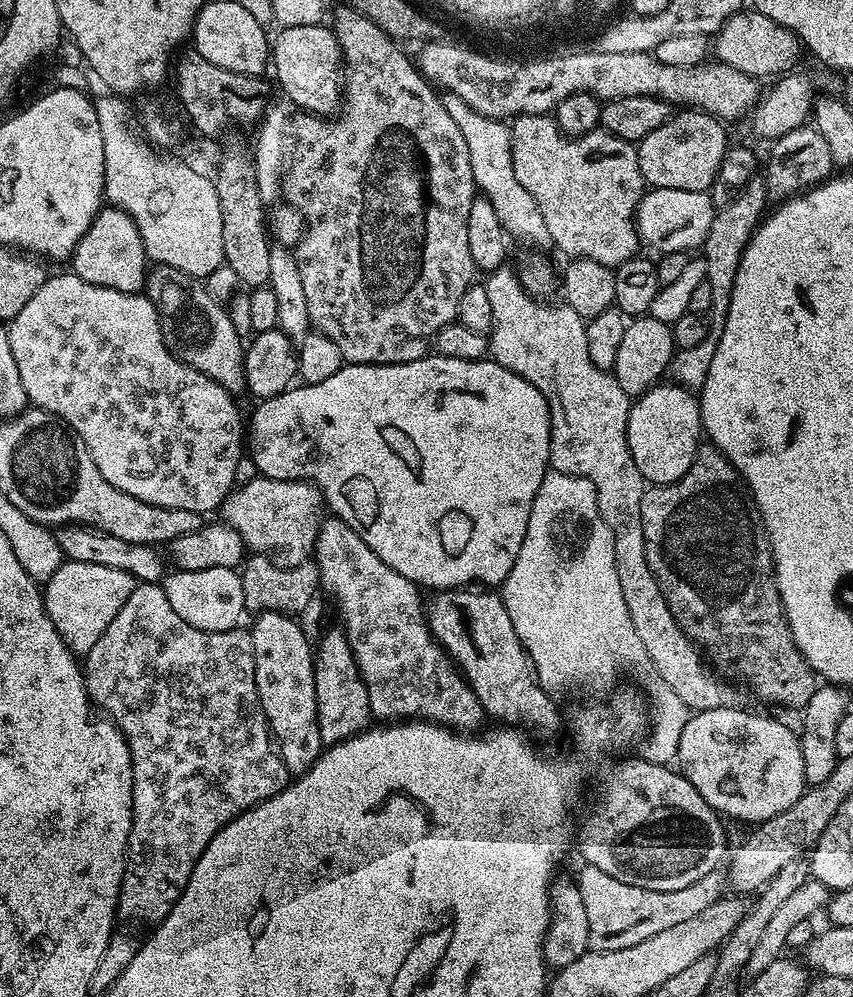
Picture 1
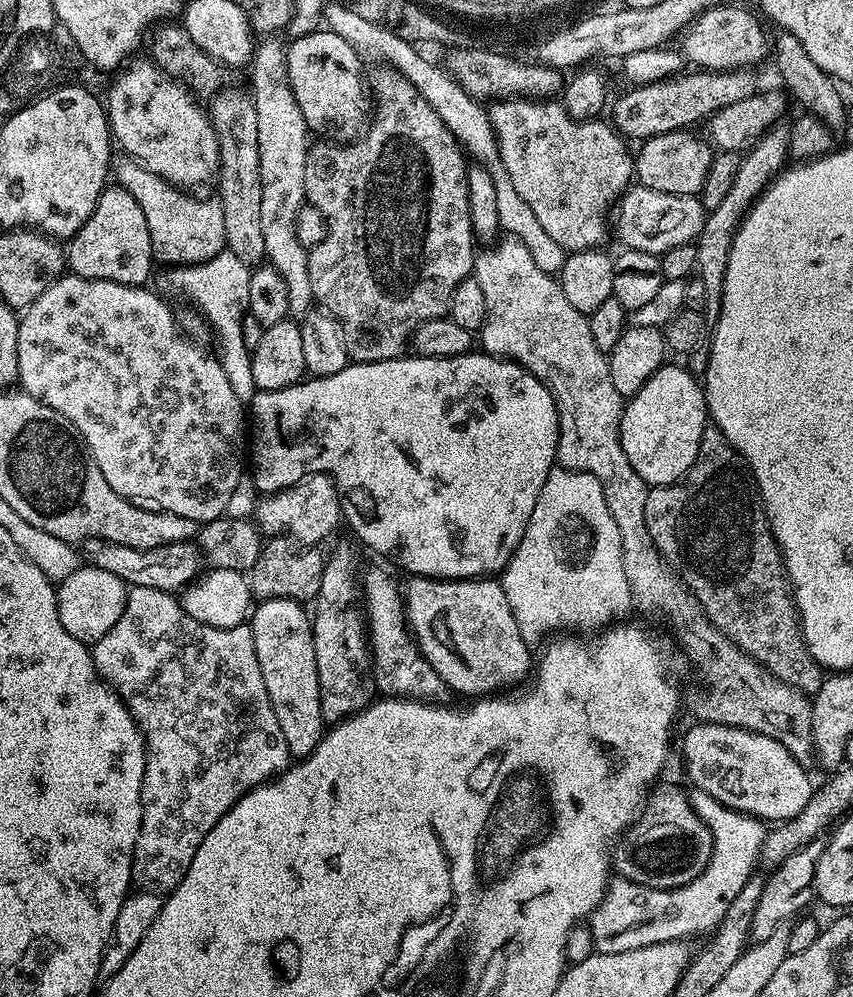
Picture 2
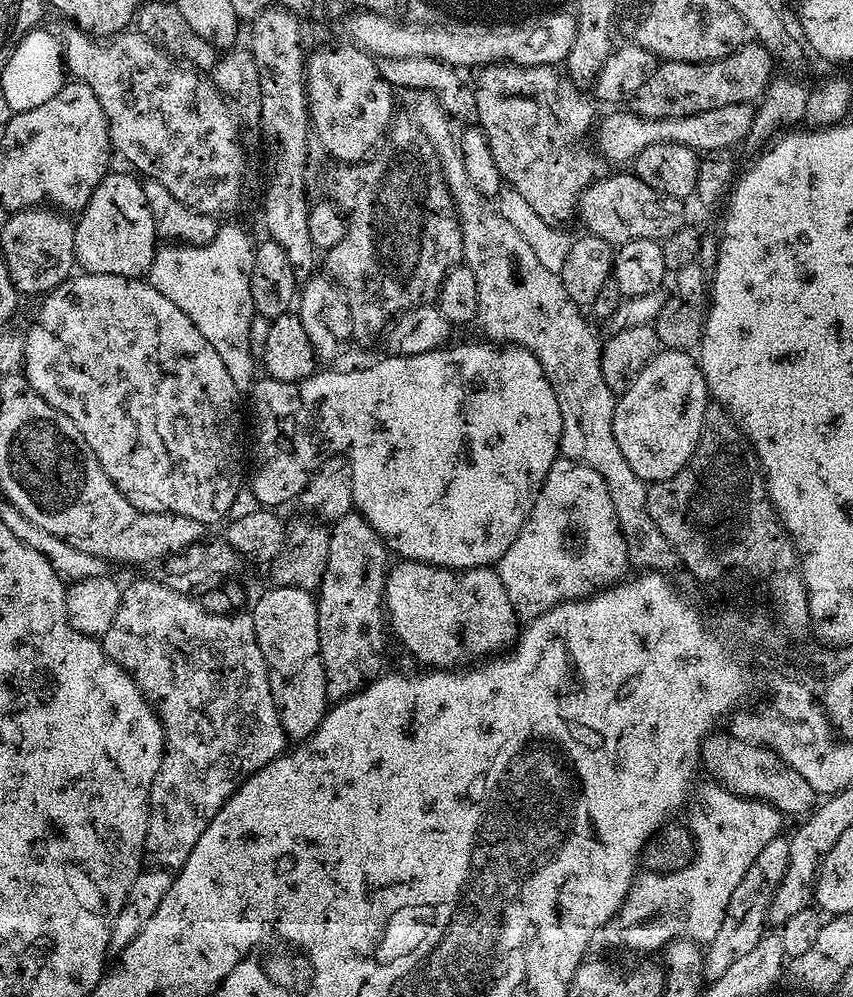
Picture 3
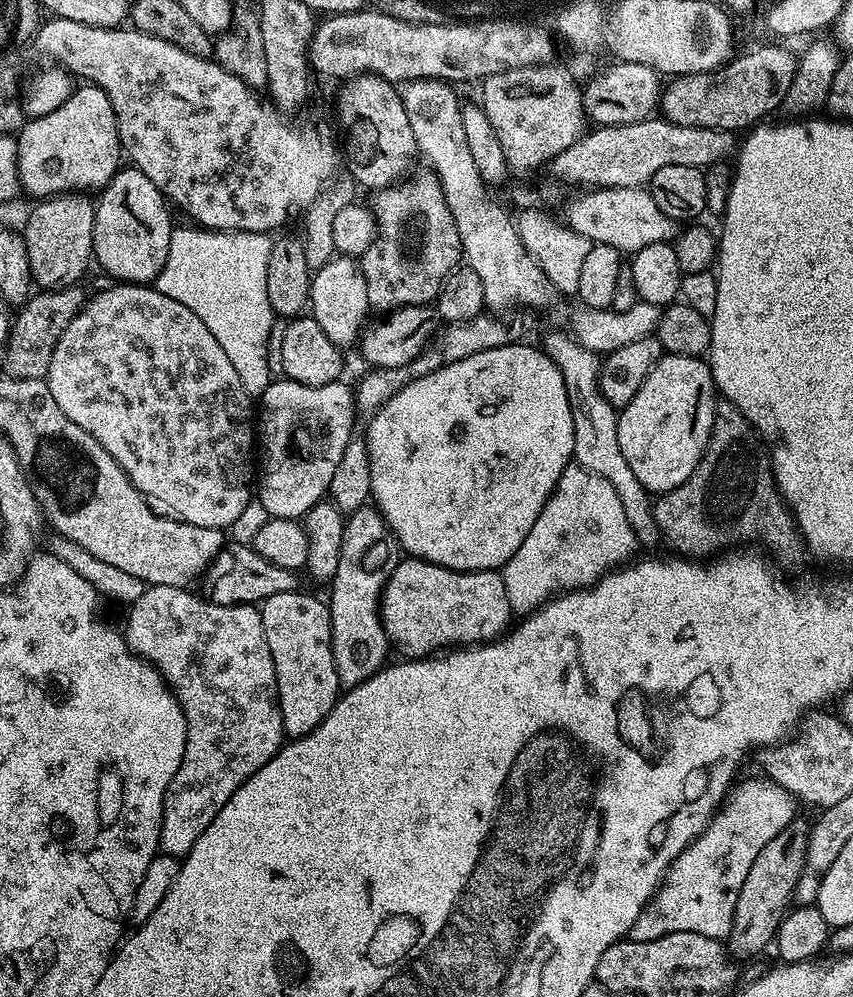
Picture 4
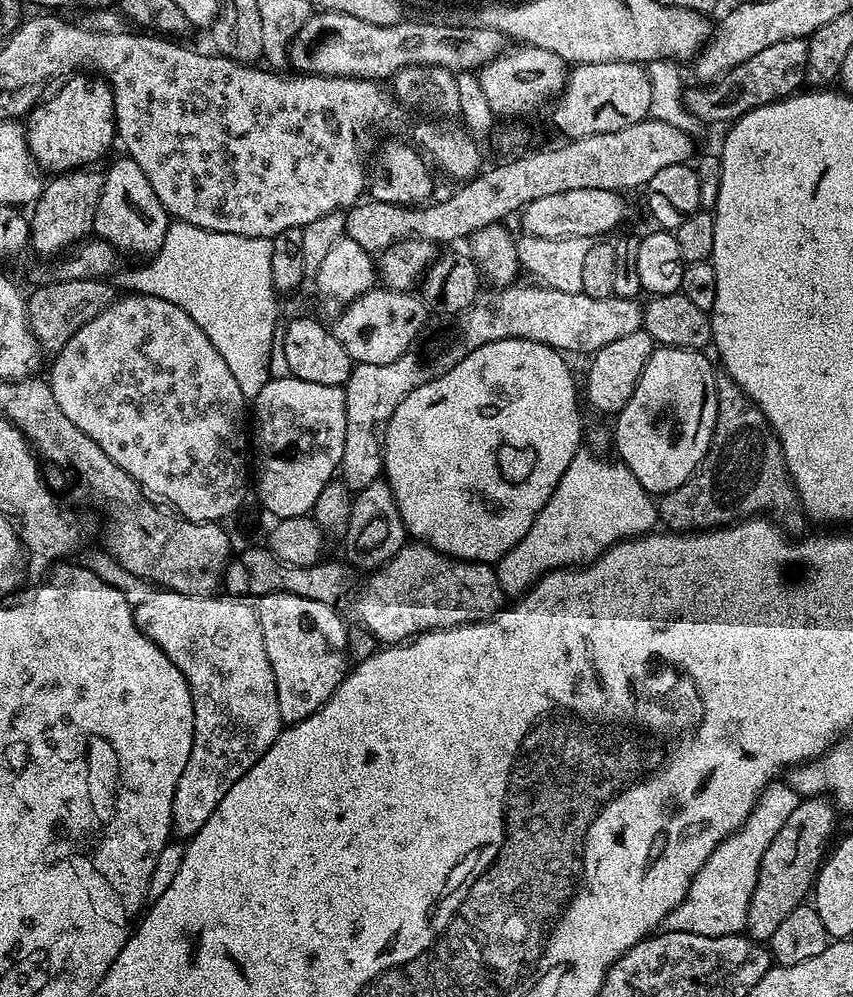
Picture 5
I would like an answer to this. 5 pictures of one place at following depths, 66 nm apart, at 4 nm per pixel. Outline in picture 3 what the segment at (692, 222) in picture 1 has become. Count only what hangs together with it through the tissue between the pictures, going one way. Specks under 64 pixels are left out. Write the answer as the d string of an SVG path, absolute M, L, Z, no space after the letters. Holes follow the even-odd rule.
M634 174L604 179L597 179L596 183L590 185L587 191L580 196L578 220L588 227L585 229L591 235L602 238L610 245L619 246L638 238L662 242L670 234L685 227L685 205L681 201L655 192Z

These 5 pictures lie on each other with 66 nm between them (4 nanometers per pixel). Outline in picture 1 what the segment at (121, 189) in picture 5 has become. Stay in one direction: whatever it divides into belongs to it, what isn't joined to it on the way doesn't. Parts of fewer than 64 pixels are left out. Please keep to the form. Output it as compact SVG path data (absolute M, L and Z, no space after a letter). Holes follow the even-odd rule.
M101 207L94 222L82 234L78 246L70 257L71 275L82 278L94 286L106 286L119 292L140 292L145 287L150 271L150 259L144 252L143 240L139 236L134 218L121 208Z

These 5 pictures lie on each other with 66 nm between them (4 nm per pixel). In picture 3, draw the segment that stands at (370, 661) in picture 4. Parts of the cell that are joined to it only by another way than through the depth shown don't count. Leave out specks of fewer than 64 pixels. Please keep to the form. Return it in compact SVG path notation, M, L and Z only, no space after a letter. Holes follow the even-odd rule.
M355 510L331 521L328 537L330 558L326 558L326 574L316 596L318 646L326 670L326 694L329 701L339 702L385 671L384 581L390 571L390 553L381 536Z

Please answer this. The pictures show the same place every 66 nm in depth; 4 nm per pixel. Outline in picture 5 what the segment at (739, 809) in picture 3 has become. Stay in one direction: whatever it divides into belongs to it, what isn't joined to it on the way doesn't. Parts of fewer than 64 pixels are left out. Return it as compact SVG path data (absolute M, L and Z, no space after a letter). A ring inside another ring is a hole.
M769 791L759 807L749 814L745 824L737 832L730 833L716 847L714 854L706 858L706 862L690 882L686 898L681 904L674 906L670 914L666 914L663 927L667 931L703 936L735 936L745 931L748 907L754 894L754 886L758 882L762 854L766 854L766 846L770 846L774 834L782 830L786 818L790 818L792 813L787 798L771 792Z

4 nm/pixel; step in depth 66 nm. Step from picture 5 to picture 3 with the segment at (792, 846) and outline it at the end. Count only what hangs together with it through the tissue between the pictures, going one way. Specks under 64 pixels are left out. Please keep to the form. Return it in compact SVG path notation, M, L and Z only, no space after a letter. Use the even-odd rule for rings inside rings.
M781 834L766 842L766 846L762 846L762 851L758 853L758 858L750 862L750 870L746 870L742 882L738 882L730 898L726 918L722 918L722 927L718 929L718 934L714 934L704 952L702 976L705 981L722 978L722 974L726 974L726 969L733 962L739 962L745 954L750 954L750 950L754 950L754 946L758 946L758 942L766 935L770 902L782 882L782 874L786 874L786 862L790 862L789 841L787 835Z

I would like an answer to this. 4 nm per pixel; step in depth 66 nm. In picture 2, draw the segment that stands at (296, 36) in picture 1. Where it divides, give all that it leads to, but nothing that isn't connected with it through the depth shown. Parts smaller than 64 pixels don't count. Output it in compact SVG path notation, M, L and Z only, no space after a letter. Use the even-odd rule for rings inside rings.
M317 30L312 33L308 33L305 36L295 37L287 45L288 53L286 54L286 70L288 71L288 77L290 78L290 86L294 90L294 98L298 98L298 110L302 110L302 118L306 122L306 126L308 127L309 133L318 135L317 137L323 138L328 142L351 142L363 133L369 119L370 113L374 108L374 100L370 95L370 84L366 79L366 72L364 76L364 68L362 65L362 57L356 53L354 50L354 46L350 46L350 42L346 42L346 38L338 38L338 34L334 34L333 32L329 32L327 30Z

